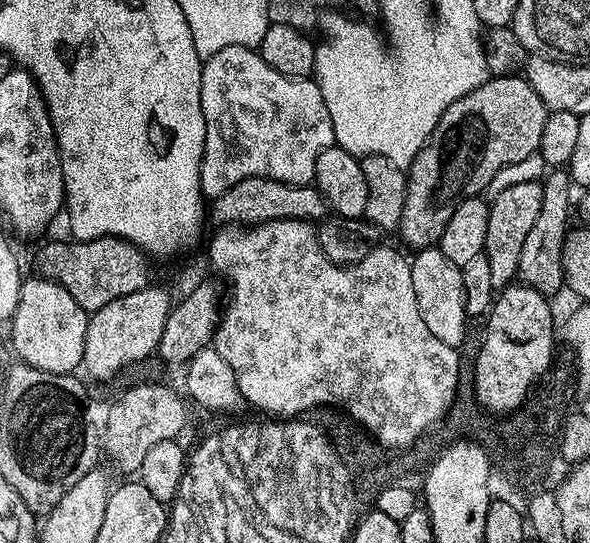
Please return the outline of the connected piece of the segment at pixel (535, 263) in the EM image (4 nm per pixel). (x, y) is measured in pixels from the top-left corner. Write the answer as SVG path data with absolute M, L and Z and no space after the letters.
M554 168L541 179L542 203L540 216L536 216L536 224L532 224L532 232L528 232L524 240L524 248L520 248L520 264L518 278L521 285L530 286L536 292L554 296L558 289L563 289L566 277L562 263L562 249L568 233L566 221L570 218L570 190L572 183L565 169Z

